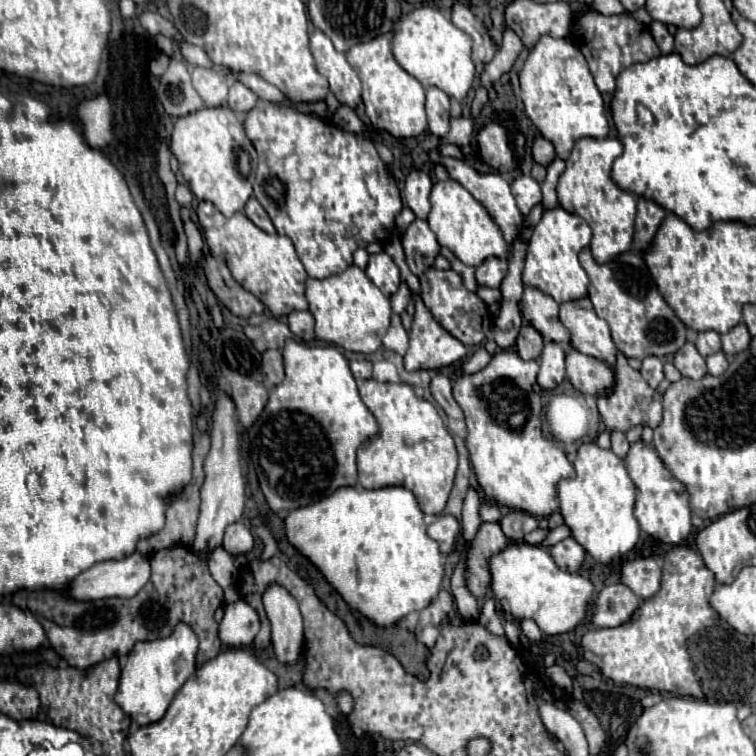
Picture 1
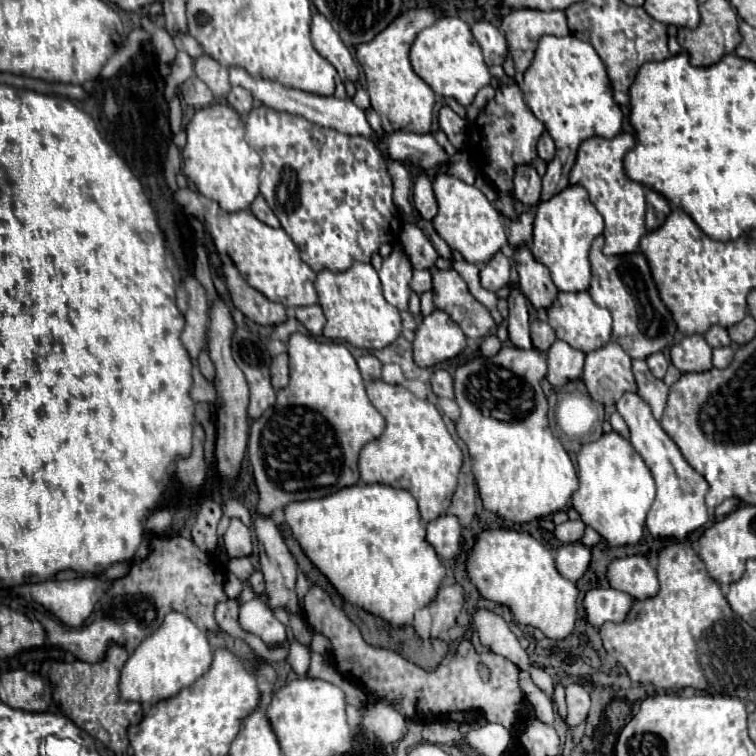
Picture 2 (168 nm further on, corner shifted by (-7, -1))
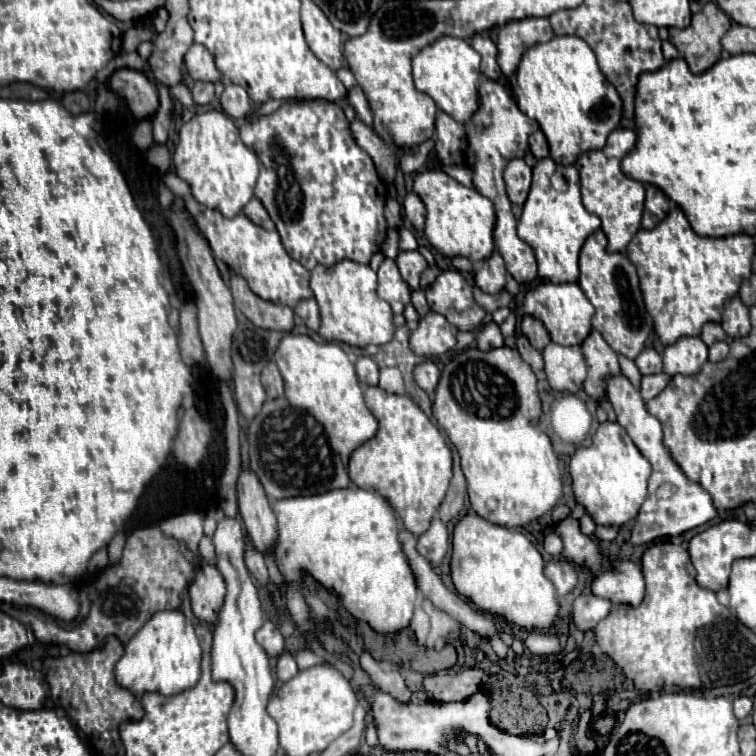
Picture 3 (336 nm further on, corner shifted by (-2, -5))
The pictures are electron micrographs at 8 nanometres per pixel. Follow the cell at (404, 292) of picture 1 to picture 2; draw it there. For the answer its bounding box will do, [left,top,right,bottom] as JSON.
[411,271,431,295]

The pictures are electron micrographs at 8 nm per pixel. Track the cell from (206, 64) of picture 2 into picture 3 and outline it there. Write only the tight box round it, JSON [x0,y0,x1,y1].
[184,43,220,83]

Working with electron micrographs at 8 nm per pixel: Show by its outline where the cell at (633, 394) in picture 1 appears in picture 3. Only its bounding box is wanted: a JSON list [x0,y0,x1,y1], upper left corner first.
[580,329,620,401]

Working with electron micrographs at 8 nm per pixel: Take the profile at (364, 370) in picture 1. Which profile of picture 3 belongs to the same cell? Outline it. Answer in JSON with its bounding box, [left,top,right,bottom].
[356,357,378,385]

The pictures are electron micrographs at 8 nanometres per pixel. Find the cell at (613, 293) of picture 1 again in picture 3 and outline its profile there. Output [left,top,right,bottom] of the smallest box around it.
[578,229,652,359]

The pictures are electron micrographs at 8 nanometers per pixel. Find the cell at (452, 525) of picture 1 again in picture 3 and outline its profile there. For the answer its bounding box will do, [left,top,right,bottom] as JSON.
[418,519,450,567]

